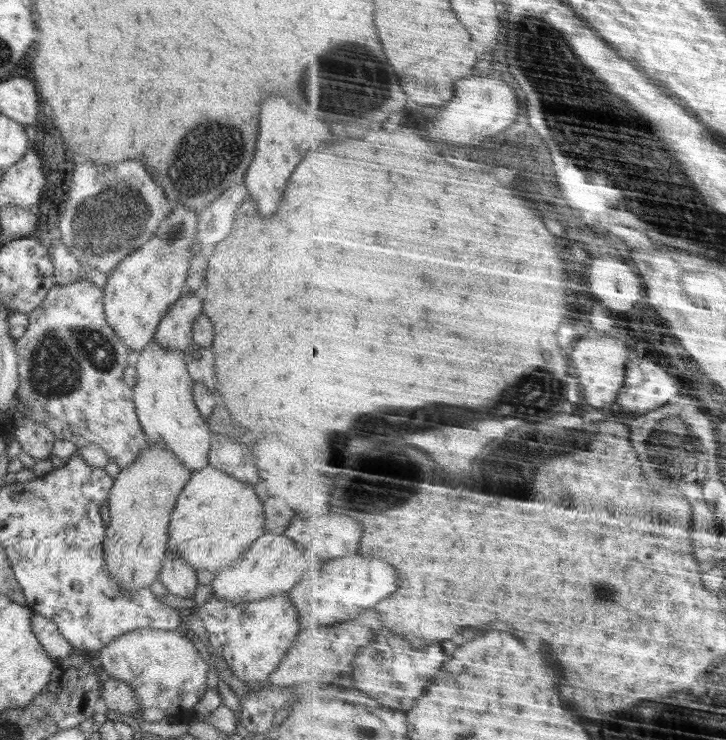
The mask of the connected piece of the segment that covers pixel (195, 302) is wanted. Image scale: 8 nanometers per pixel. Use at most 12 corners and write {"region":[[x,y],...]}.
{"region":[[186,291],[152,341],[185,351],[203,314],[201,292]]}

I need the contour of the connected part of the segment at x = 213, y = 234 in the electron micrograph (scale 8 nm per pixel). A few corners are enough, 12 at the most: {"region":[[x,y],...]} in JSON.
{"region":[[230,186],[198,211],[198,240],[218,244],[248,196]]}

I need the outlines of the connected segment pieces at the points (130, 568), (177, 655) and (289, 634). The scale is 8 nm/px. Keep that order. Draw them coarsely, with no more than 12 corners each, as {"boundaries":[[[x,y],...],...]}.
{"boundaries":[[[151,444],[114,479],[102,542],[121,590],[159,578],[192,469]],[[138,629],[98,651],[142,708],[193,720],[208,664],[178,631]],[[288,593],[198,614],[244,682],[267,682],[300,632]]]}

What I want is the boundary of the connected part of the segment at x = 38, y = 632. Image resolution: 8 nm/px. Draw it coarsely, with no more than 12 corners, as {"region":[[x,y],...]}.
{"region":[[32,612],[36,639],[54,661],[73,652],[54,622]]}

